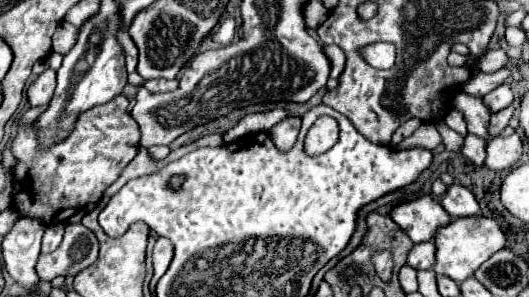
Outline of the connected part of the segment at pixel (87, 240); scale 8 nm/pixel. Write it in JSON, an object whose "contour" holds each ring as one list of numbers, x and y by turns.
{"contour":[[68,223,64,241,50,255,40,255,36,265,38,277,42,281,52,281,54,277,76,275,82,269,90,267,98,257,98,239,82,223]]}

